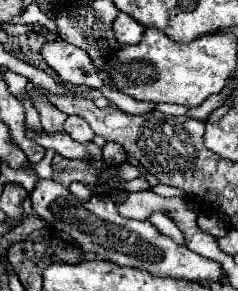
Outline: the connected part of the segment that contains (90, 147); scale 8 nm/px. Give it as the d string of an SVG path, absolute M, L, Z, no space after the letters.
M27 130L27 134L29 134L29 138L33 138L39 146L43 146L43 148L51 148L51 150L55 150L57 154L61 154L61 156L67 156L67 158L85 158L85 160L103 160L103 156L101 156L101 148L95 144L95 142L87 142L87 144L81 144L81 142L75 142L69 134L65 134L65 132L59 132L59 134L33 134L33 132L29 132Z

